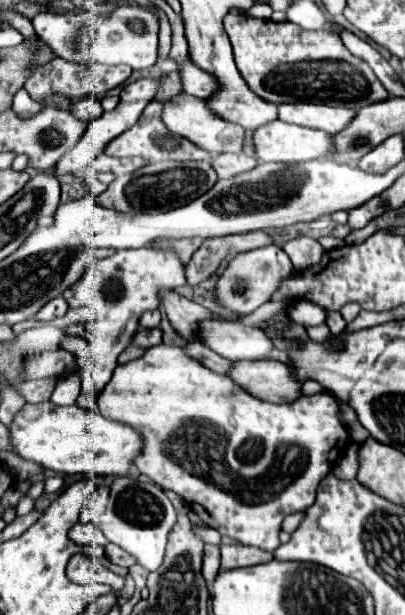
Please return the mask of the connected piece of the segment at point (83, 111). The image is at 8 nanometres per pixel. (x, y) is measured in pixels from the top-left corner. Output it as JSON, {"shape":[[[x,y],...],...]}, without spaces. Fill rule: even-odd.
{"shape":[[[86,96],[72,104],[72,114],[84,122],[90,122],[90,120],[102,116],[102,112],[104,112],[104,108],[102,108],[102,102],[98,96]]]}

